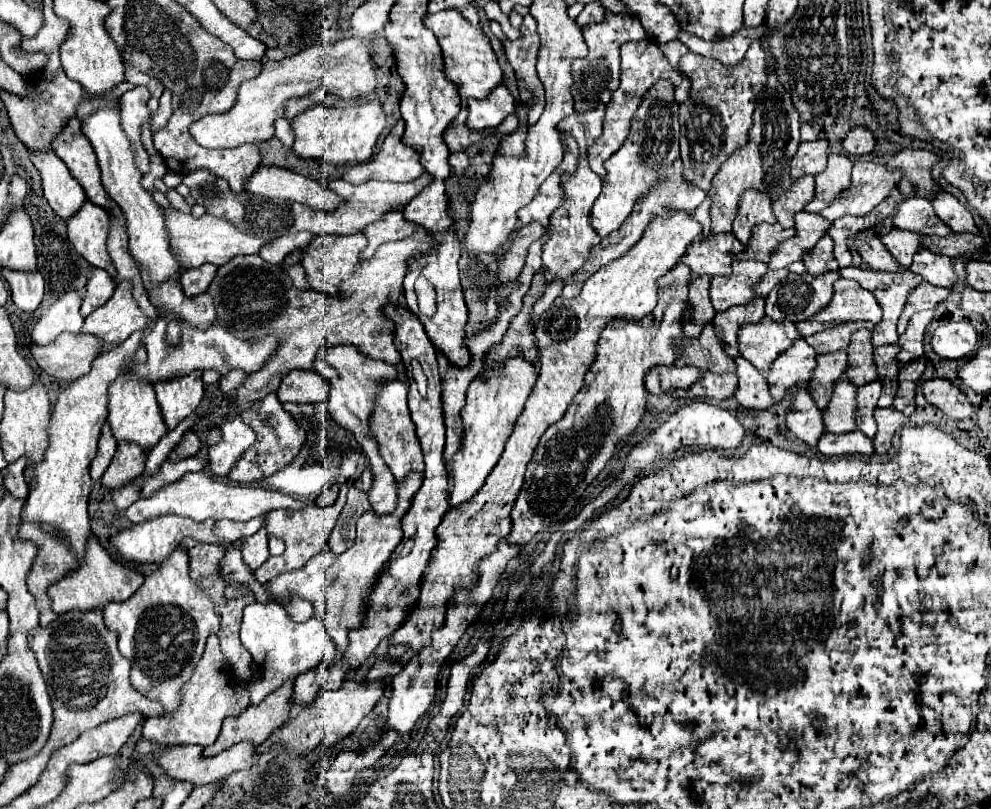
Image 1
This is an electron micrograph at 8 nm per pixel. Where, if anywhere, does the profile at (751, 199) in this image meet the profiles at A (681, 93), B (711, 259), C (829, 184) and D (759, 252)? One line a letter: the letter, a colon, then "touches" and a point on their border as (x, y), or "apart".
A: apart
B: touches (738, 240)
C: apart
D: touches (756, 226)

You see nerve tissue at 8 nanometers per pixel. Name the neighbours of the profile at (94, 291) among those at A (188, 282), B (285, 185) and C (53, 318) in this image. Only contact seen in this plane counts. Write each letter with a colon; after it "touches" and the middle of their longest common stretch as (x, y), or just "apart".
A: apart
B: apart
C: touches (80, 307)

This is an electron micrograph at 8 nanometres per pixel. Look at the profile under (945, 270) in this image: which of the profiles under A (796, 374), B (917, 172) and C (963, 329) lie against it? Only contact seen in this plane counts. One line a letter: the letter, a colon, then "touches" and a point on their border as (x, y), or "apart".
A: apart
B: apart
C: apart

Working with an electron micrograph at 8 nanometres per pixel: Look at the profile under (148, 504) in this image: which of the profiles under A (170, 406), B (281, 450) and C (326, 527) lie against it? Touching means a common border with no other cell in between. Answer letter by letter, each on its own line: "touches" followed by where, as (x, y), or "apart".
A: apart
B: touches (234, 481)
C: touches (286, 509)

